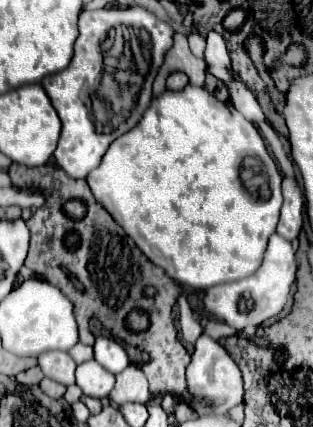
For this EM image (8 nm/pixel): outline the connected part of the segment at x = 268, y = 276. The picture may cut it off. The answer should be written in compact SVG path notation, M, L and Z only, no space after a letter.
M270 235L264 261L256 269L256 273L240 281L210 287L208 291L204 291L202 303L204 309L212 313L216 319L228 323L236 331L242 331L246 325L262 325L266 319L278 315L288 299L290 285L294 281L296 281L296 259L290 241L282 239L280 235Z

